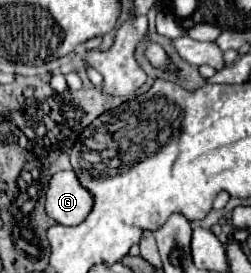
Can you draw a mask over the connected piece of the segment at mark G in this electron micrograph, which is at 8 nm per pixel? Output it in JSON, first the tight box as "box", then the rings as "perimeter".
{"box":[46,169,90,225],"perimeter":[[[72,169],[52,175],[46,191],[46,213],[60,225],[78,225],[90,213],[90,193],[78,183]]]}

